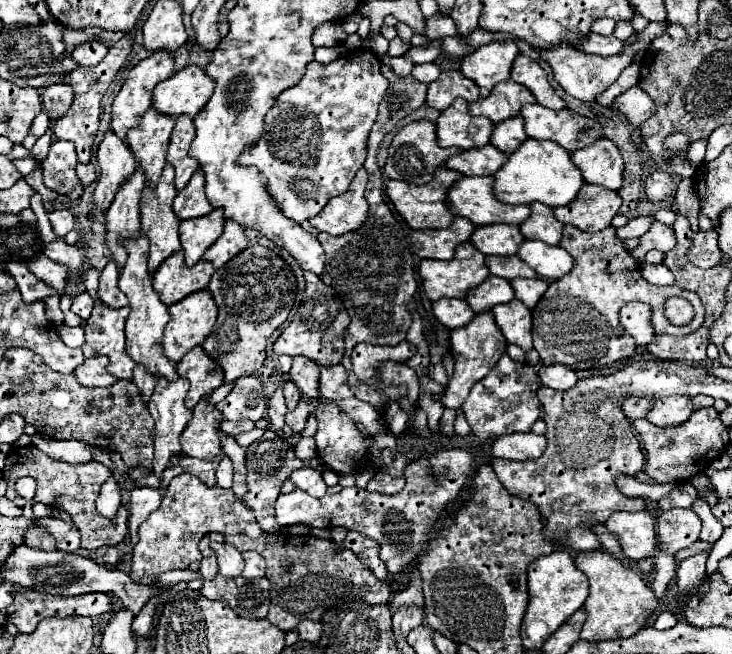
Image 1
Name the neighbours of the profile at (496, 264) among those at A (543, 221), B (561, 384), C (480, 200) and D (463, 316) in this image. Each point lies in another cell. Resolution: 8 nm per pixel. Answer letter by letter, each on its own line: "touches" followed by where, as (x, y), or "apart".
A: apart
B: apart
C: apart
D: apart

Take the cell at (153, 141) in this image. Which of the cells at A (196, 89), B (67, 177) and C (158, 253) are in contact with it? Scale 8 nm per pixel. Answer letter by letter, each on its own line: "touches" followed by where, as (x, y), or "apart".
A: touches (162, 113)
B: apart
C: touches (158, 179)

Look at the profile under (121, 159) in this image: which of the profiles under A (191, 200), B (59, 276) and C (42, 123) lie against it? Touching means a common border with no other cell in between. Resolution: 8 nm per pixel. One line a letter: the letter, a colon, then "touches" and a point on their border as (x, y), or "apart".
A: apart
B: apart
C: apart

